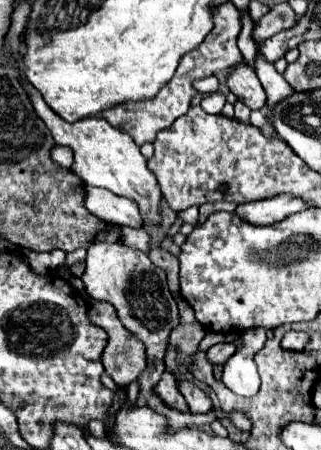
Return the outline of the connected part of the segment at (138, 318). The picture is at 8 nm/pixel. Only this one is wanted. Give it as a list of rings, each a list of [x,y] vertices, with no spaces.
[[[110,223],[110,229],[100,231],[96,235],[96,241],[88,247],[86,271],[82,275],[82,283],[90,297],[108,301],[110,305],[114,305],[122,325],[128,331],[132,331],[136,337],[140,337],[140,341],[144,341],[144,345],[146,345],[148,367],[140,375],[140,395],[138,395],[136,403],[148,405],[150,409],[164,413],[168,417],[168,421],[172,421],[172,429],[180,429],[180,425],[211,424],[217,418],[215,411],[206,414],[176,413],[172,409],[164,409],[164,403],[156,397],[156,393],[152,393],[152,385],[156,385],[156,381],[164,373],[164,353],[168,347],[168,337],[170,337],[172,329],[176,329],[180,325],[178,305],[176,305],[172,293],[168,291],[164,269],[154,265],[144,251],[124,245],[120,229],[114,223]]]

